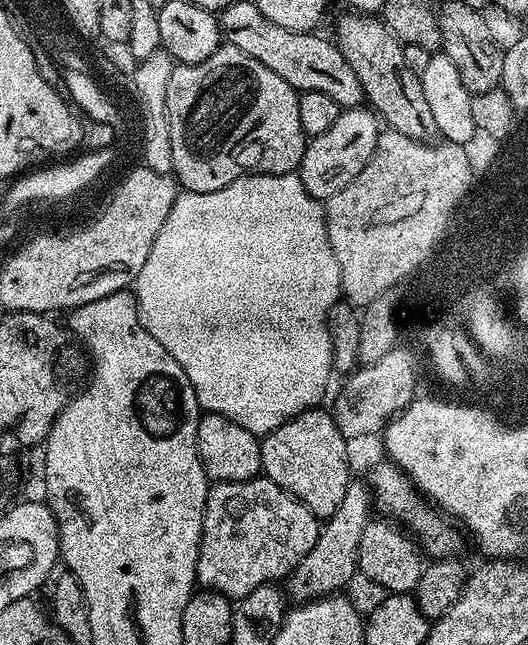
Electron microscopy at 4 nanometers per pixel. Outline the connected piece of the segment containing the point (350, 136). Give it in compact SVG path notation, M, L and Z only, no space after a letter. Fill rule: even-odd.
M371 107L343 109L338 122L334 122L334 126L326 130L326 134L313 136L305 143L298 169L302 186L306 186L308 193L321 202L338 194L338 190L350 186L350 182L354 182L354 178L362 174L366 162L370 162L381 131L381 121Z

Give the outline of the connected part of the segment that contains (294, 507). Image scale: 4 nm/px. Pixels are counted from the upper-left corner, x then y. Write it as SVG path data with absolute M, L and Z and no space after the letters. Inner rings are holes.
M257 478L233 484L213 483L206 498L206 512L200 535L200 553L196 578L201 589L220 592L235 602L263 584L280 582L285 579L314 546L318 538L321 521L306 505L295 500L282 486L267 478Z

